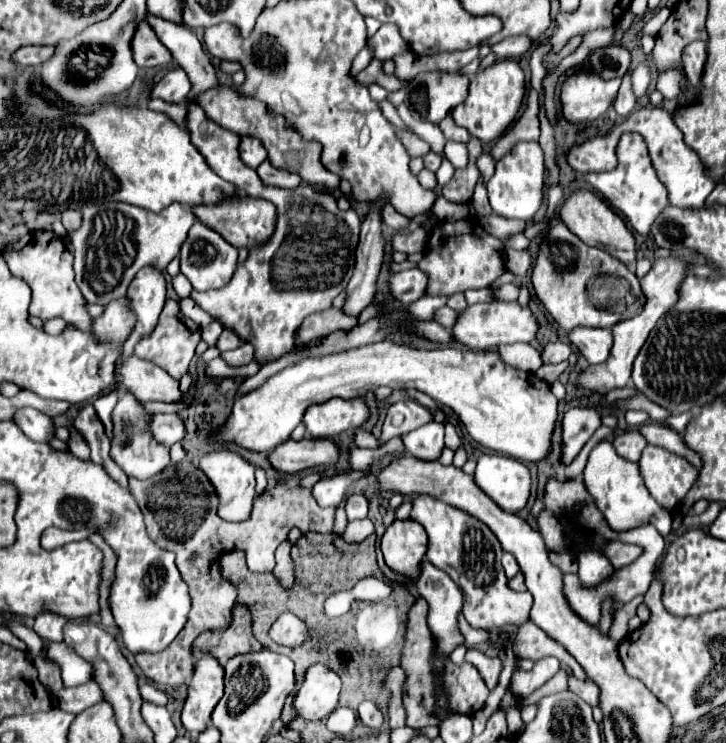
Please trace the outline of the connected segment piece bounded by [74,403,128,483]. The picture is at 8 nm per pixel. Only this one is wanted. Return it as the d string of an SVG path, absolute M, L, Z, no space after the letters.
M86 403L82 407L74 425L76 425L76 431L84 437L84 441L90 447L90 459L94 463L102 463L104 469L110 473L110 477L114 477L118 483L128 483L128 475L110 457L110 439L104 431L104 425L100 423L92 403Z

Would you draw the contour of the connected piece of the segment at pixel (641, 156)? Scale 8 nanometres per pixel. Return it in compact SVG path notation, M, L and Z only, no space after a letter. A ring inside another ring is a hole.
M625 133L619 141L616 154L618 158L616 171L578 173L578 175L592 187L592 191L600 193L616 211L620 211L640 235L648 235L650 225L656 219L656 213L660 213L660 209L668 205L668 191L656 177L656 171L648 155L648 147L640 133Z

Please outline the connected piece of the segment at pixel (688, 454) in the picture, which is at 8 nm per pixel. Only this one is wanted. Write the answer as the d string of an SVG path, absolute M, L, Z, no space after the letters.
M644 423L644 425L640 427L640 431L644 431L646 439L648 439L652 445L658 445L658 447L664 447L664 449L668 449L668 451L672 451L672 453L678 453L678 455L686 457L692 465L696 465L696 467L700 469L700 457L698 457L692 449L688 449L688 447L684 445L682 437L680 437L674 429L666 427L666 425L662 425L662 423Z

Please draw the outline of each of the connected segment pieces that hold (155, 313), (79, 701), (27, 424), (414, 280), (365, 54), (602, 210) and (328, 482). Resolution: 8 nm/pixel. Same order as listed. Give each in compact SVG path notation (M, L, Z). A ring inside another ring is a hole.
M140 269L140 273L130 283L126 295L130 299L130 309L136 315L136 325L132 327L128 341L123 346L124 356L130 356L134 345L142 337L148 337L158 323L166 301L164 275L156 273L156 269Z
M90 681L88 685L80 687L66 687L58 693L58 707L70 713L80 713L88 707L92 707L96 701L102 701L102 689L98 683Z
M20 409L14 417L16 423L20 423L20 427L24 429L24 433L28 437L32 437L34 441L52 441L54 439L54 421L50 415L46 413L34 413L32 409Z
M406 269L400 273L392 273L388 279L388 293L394 301L400 301L402 305L410 305L418 301L426 291L428 277L420 273L420 269Z
M362 49L358 55L356 55L356 59L354 59L354 65L352 65L352 75L358 75L360 73L360 69L366 69L368 67L368 63L374 59L374 55L372 55L372 49Z
M576 191L568 197L568 201L564 203L564 207L560 209L560 219L564 221L564 225L578 235L586 245L590 247L598 247L604 249L606 253L610 253L612 257L616 257L622 263L632 263L636 259L636 239L632 235L632 231L626 227L626 223L622 221L622 217L618 213L614 213L604 199L596 197L596 193L592 191Z
M334 475L334 477L320 477L320 481L312 487L312 495L320 507L340 505L352 493L354 481L348 475Z

